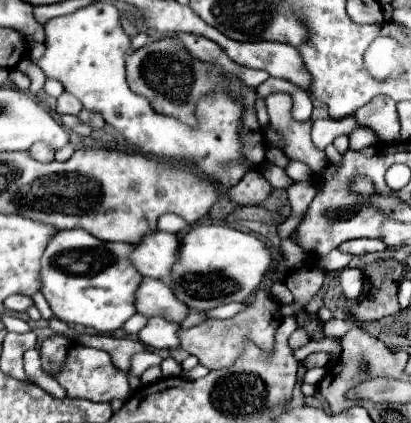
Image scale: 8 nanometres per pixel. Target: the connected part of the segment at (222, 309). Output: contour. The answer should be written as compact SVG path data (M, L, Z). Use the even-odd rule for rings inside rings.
M232 302L232 304L218 306L218 308L212 308L212 310L208 310L208 318L230 318L230 316L236 316L238 312L242 312L244 308L246 308L246 304Z

